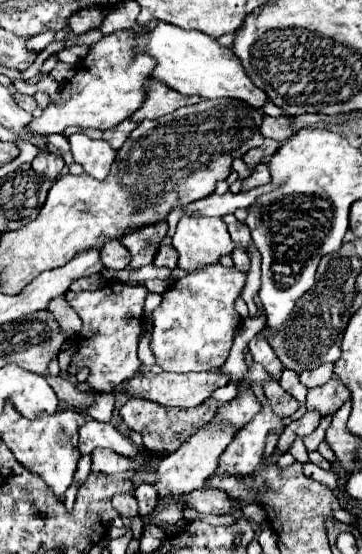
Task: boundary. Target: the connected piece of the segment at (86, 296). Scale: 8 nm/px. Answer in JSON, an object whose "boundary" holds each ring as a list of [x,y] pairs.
{"boundary":[[[116,282],[116,290],[112,290],[110,286],[102,286],[94,292],[66,292],[68,304],[84,322],[80,336],[86,340],[86,344],[80,344],[80,350],[72,358],[72,366],[68,370],[70,374],[76,374],[82,366],[86,366],[90,370],[86,382],[98,392],[110,392],[120,382],[134,378],[134,374],[142,366],[136,350],[146,294],[146,286],[130,286],[122,282]]]}

